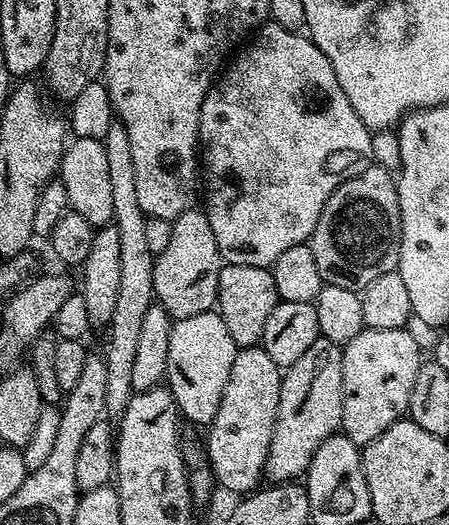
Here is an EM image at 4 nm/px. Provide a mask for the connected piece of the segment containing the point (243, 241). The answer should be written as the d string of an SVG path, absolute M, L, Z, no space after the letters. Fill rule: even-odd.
M268 21L259 27L250 42L251 46L244 45L234 55L235 63L233 58L216 77L201 104L201 178L207 181L205 213L209 228L217 236L217 248L224 263L270 268L281 252L304 245L310 239L335 189L373 165L372 131L353 112L349 96L337 84L333 64L329 64L325 52L306 33L286 30Z

